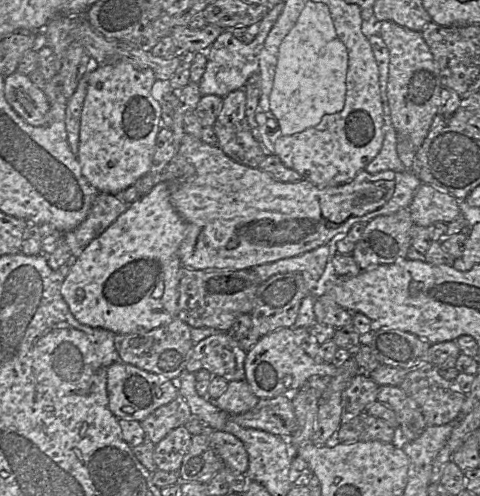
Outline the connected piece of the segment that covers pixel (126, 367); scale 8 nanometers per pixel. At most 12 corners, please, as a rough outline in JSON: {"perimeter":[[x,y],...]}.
{"perimeter":[[116,361],[108,408],[143,421],[179,392],[171,380]]}

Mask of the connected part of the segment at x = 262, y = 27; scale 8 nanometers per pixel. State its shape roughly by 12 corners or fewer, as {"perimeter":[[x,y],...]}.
{"perimeter":[[270,6],[245,44],[230,30],[206,51],[202,96],[244,89],[284,8]]}

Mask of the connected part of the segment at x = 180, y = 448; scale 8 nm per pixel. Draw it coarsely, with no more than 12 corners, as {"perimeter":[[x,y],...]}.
{"perimeter":[[185,426],[154,446],[157,470],[178,473],[191,445]]}

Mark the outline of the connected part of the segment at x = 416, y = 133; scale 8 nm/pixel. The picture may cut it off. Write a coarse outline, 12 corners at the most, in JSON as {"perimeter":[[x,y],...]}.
{"perimeter":[[387,20],[387,98],[418,149],[440,111],[438,64],[421,32]]}

